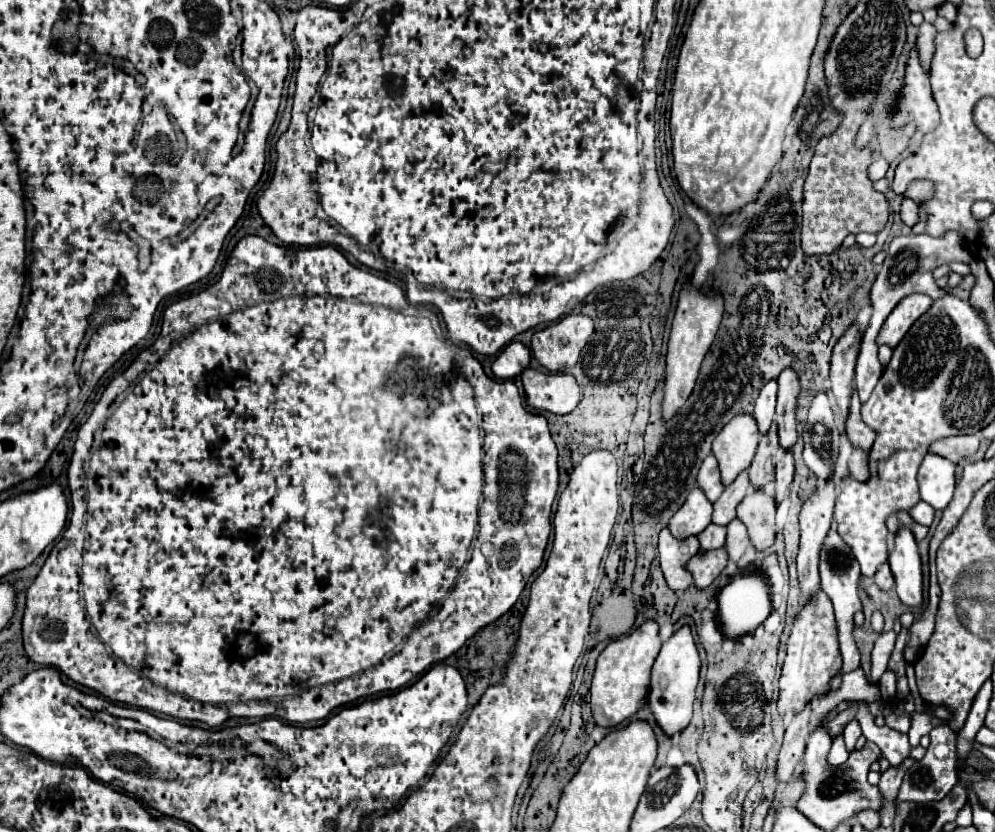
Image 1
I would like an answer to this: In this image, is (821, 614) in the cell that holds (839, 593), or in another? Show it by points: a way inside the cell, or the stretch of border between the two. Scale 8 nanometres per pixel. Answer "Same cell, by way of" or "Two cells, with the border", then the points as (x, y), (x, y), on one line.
Two cells, with the border (821, 589), (826, 592), (833, 604), (838, 625), (839, 647), (843, 658), (841, 672), (831, 681), (831, 691)

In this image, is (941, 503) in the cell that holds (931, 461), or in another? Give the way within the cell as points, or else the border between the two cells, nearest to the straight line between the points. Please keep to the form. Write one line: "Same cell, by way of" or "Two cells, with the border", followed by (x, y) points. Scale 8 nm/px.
Same cell, by way of (942, 493)

